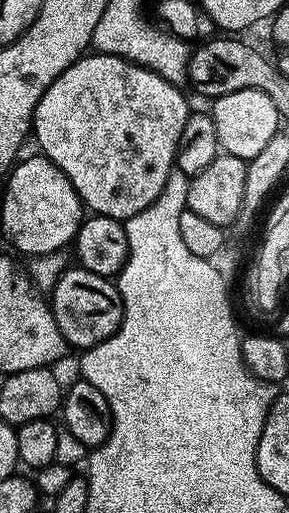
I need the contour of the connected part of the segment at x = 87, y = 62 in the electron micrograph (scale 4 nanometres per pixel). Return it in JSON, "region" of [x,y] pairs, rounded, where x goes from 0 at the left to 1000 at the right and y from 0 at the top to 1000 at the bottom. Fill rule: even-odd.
{"region":[[[294,105],[273,117],[260,117],[211,148],[187,152],[187,160],[173,160],[159,183],[145,183],[111,224],[107,263],[118,273],[125,265],[125,281],[138,287],[128,290],[145,302],[173,316],[187,316],[187,324],[201,324],[201,331],[215,331],[215,339],[228,339],[228,347],[242,347],[242,363],[256,363],[256,370],[277,382],[280,398],[308,415],[377,421],[426,433],[464,417],[505,409],[505,402],[519,402],[519,394],[533,394],[533,386],[547,386],[547,378],[561,378],[561,363],[574,363],[574,347],[602,333],[619,271],[630,269],[633,248],[644,246],[647,230],[657,224],[651,195],[623,177],[626,173],[612,166],[592,164],[574,152],[533,144],[516,133],[495,133],[446,117],[426,117],[419,109]]]}

